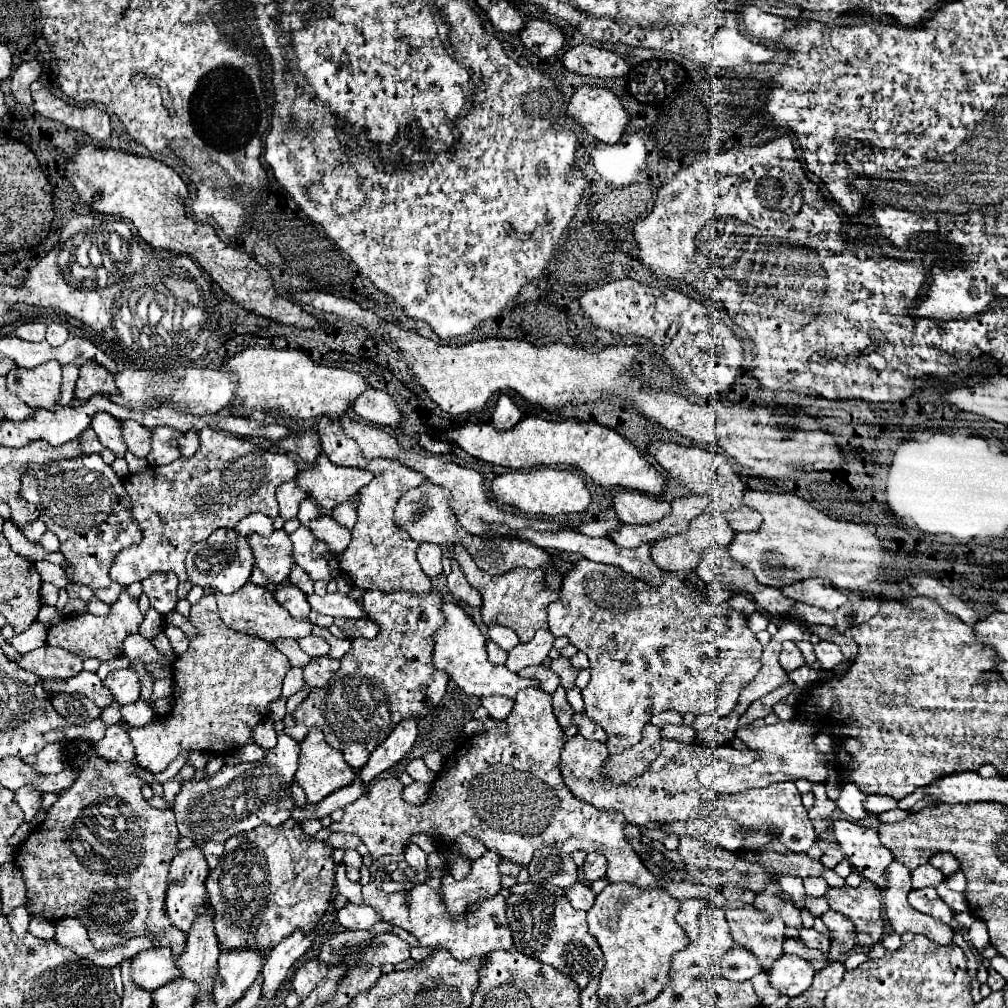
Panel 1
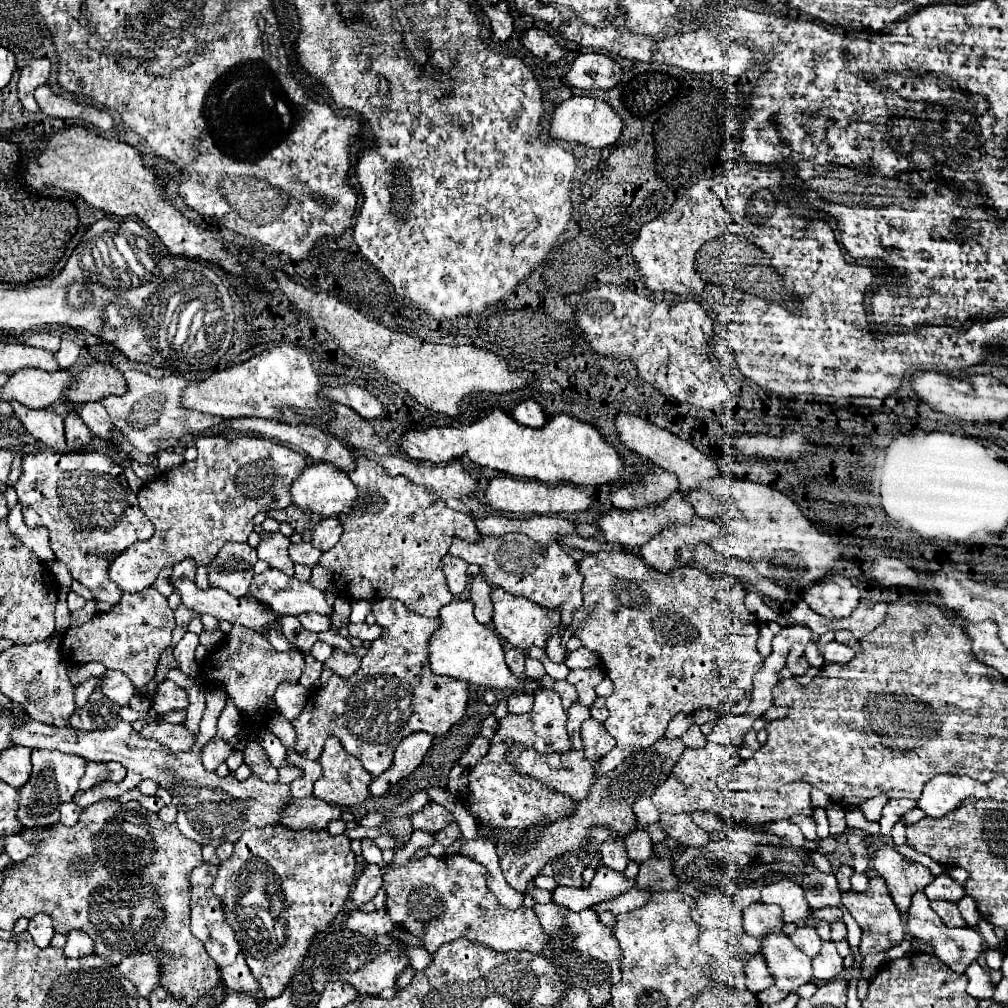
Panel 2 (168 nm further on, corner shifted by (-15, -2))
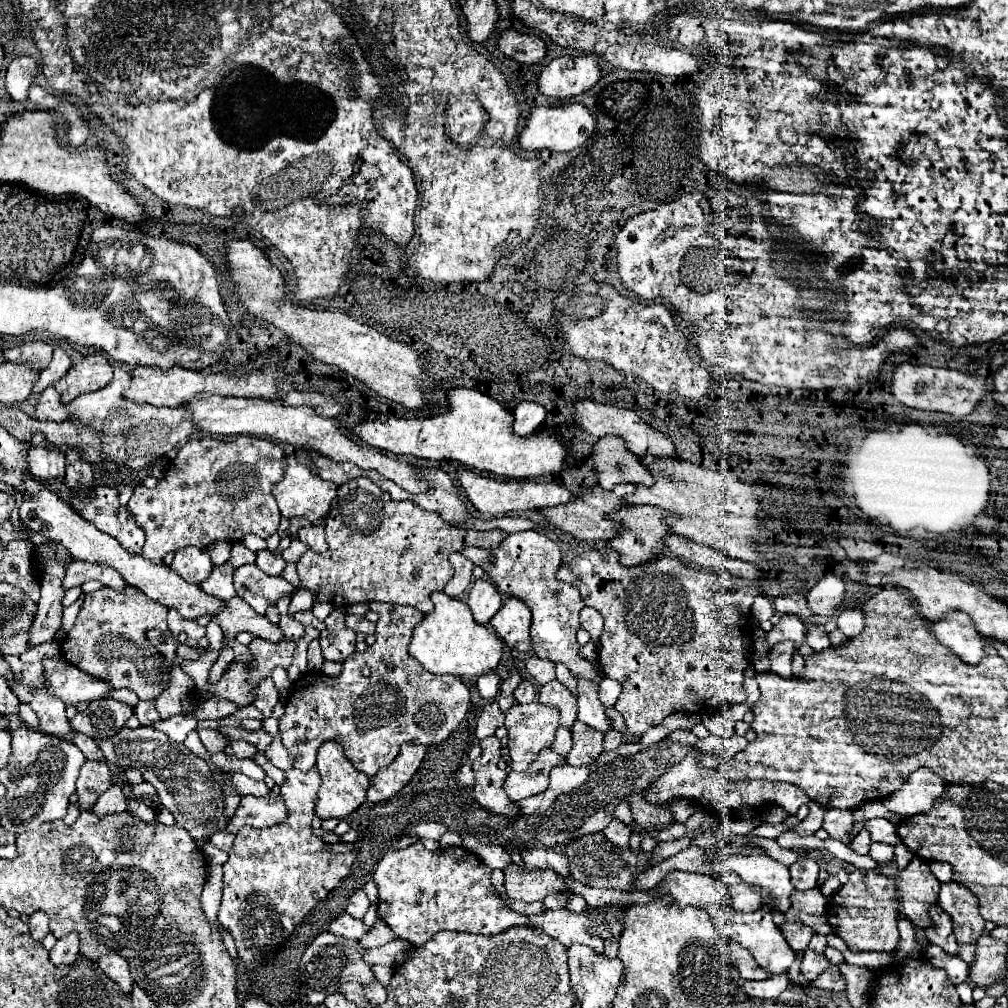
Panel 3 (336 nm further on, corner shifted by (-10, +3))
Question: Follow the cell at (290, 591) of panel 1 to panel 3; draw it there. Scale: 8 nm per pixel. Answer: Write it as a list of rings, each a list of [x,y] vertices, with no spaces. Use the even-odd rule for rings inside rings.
[[[311,610],[295,612],[295,614],[293,614],[293,618],[295,618],[297,622],[301,622],[303,626],[313,626],[313,628],[317,628],[317,630],[323,630],[323,628],[325,628],[325,624],[323,624],[321,620],[317,620],[317,618],[313,616],[313,612],[311,612]]]

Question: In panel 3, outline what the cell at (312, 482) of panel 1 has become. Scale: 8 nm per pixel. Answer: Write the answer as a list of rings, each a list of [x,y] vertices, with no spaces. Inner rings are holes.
[[[287,456],[287,470],[285,470],[285,476],[281,482],[275,484],[273,488],[273,496],[277,500],[277,506],[279,506],[279,512],[281,516],[285,518],[293,518],[293,516],[301,516],[301,518],[307,518],[311,522],[317,522],[321,518],[327,516],[329,512],[329,504],[331,500],[335,498],[335,492],[337,492],[337,484],[335,482],[327,482],[327,480],[321,480],[317,474],[313,474],[305,464],[297,462],[293,456]]]

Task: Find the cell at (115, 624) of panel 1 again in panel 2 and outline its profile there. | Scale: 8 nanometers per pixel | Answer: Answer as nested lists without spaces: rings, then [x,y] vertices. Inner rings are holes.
[[[148,587],[140,593],[122,593],[122,599],[112,605],[108,613],[98,613],[90,619],[86,627],[68,629],[62,641],[64,653],[72,655],[76,663],[90,663],[98,661],[106,669],[122,671],[136,691],[148,685],[154,679],[156,663],[162,651],[168,647],[172,629],[176,627],[174,611],[168,607],[166,597],[162,597],[154,587]],[[90,625],[90,627],[88,627]],[[84,633],[90,633],[84,637]],[[72,647],[78,647],[72,651]]]

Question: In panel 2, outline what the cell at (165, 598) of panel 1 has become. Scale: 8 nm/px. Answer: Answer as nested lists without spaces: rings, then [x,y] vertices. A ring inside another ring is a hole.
[[[182,559],[180,563],[176,563],[176,565],[174,565],[172,579],[178,579],[178,577],[194,579],[194,577],[196,577],[196,569],[198,569],[198,565],[194,563],[194,559]]]

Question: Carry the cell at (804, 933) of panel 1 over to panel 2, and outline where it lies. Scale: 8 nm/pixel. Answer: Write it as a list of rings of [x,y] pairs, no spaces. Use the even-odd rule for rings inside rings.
[[[822,943],[820,953],[812,959],[812,975],[818,981],[834,981],[842,971],[842,957],[836,951],[836,943]]]

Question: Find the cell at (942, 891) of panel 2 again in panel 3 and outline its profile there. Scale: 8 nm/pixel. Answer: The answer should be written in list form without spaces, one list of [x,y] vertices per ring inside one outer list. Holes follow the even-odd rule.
[[[945,882],[939,890],[939,906],[947,908],[953,918],[953,934],[959,944],[959,958],[971,964],[971,946],[975,946],[975,938],[979,938],[985,930],[985,920],[979,914],[979,902],[967,890],[967,886],[959,882]]]

